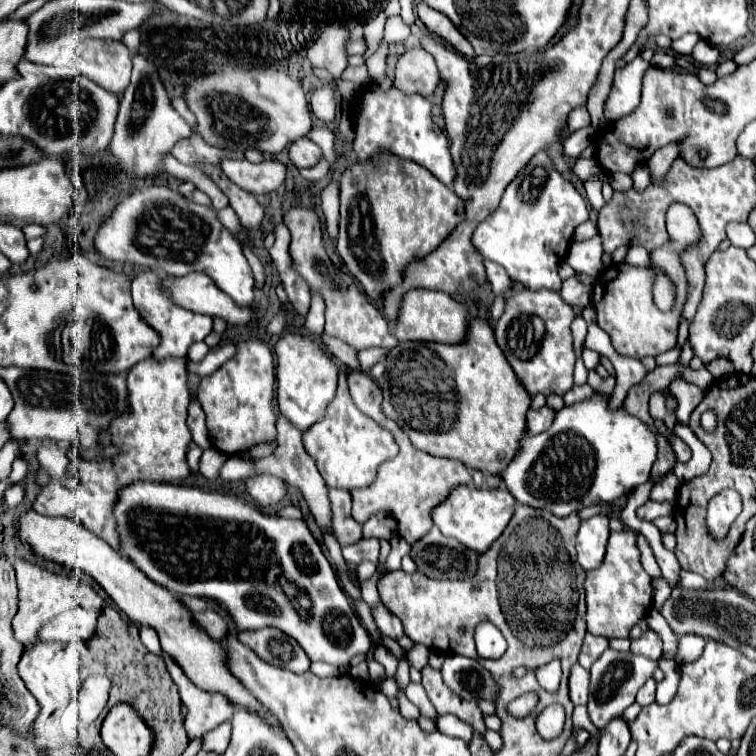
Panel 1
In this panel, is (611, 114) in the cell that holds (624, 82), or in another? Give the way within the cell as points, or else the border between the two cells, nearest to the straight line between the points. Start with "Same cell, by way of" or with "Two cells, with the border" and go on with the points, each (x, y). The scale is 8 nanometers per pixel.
Same cell, by way of (623, 97)

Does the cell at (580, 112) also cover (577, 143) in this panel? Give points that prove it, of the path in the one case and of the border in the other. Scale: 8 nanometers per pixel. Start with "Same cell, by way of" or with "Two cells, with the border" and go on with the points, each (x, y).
Two cells, with the border (563, 139), (567, 138), (568, 136), (571, 136), (575, 131), (578, 131), (579, 129), (584, 129), (585, 127), (592, 126)

